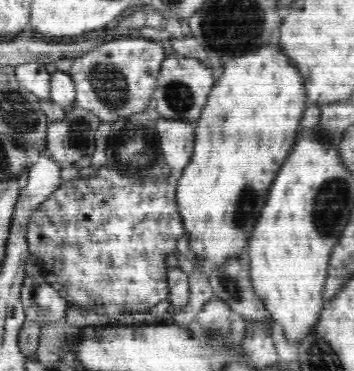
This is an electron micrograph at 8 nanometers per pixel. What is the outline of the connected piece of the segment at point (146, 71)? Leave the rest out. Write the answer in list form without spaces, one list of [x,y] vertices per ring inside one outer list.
[[[120,37],[73,58],[68,73],[76,88],[75,104],[110,125],[118,118],[129,118],[128,115],[144,111],[154,93],[166,56],[166,51],[156,41]]]

